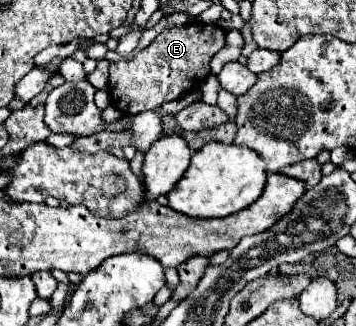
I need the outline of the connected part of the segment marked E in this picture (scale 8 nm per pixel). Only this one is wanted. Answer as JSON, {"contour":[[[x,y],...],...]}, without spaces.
{"contour":[[[191,21],[183,27],[165,29],[151,45],[141,49],[133,59],[111,63],[109,93],[113,105],[125,115],[151,111],[165,101],[173,101],[189,91],[197,91],[211,73],[213,55],[225,45],[225,31],[219,25]]]}

